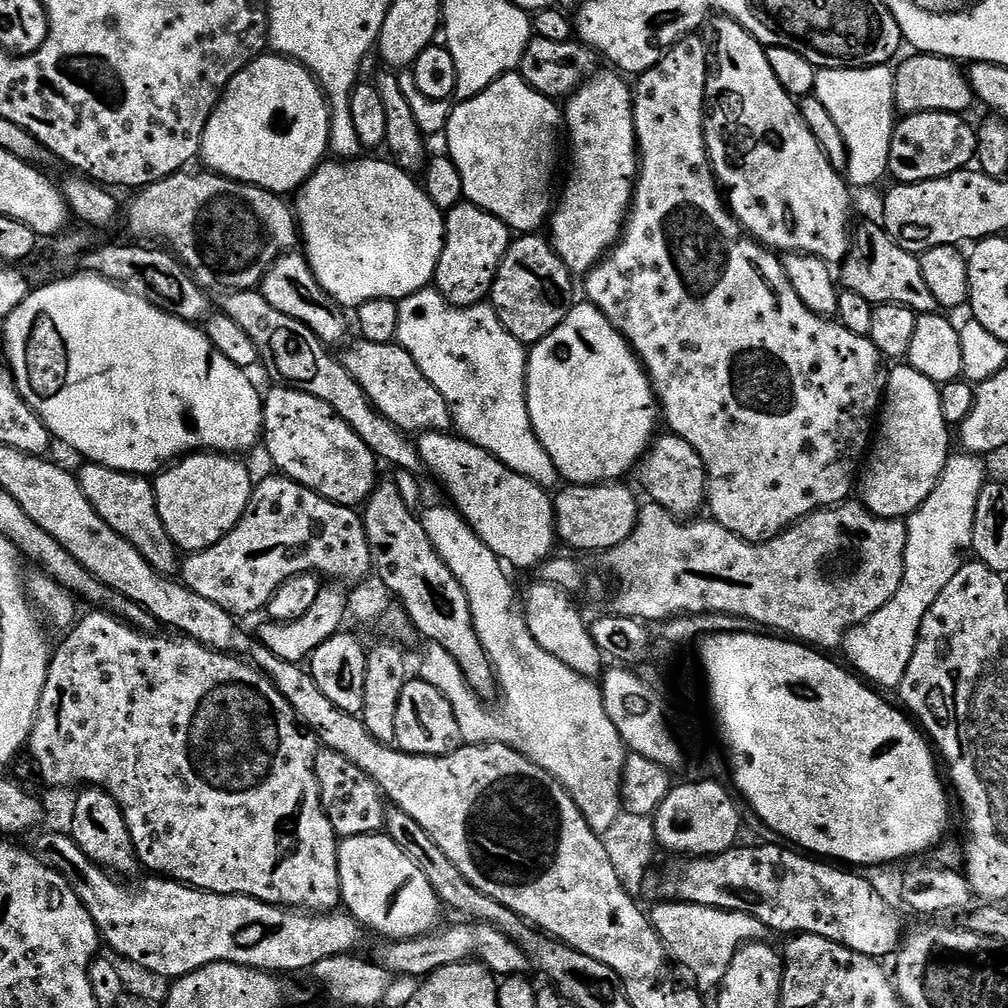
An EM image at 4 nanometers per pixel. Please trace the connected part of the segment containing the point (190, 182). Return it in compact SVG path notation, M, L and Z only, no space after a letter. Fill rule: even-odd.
M185 170L159 180L149 188L139 189L128 208L128 228L134 235L141 236L136 237L141 241L163 242L167 245L201 285L217 284L220 290L255 289L272 263L297 247L298 221L293 209L289 201L288 204L284 201L287 199L283 195L217 176L211 170L203 171L191 176L191 171Z

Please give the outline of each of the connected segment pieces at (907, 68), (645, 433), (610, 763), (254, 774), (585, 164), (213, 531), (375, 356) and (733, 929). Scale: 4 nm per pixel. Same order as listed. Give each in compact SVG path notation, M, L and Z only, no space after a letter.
M912 54L909 60L902 60L894 68L896 77L894 82L894 98L896 99L894 108L897 113L955 112L964 114L967 113L967 108L974 104L972 87L965 69L957 61L948 60L945 56L930 56L927 54Z
M581 302L577 308L576 305L569 307L568 317L549 336L531 345L526 391L534 434L538 442L542 442L546 454L550 454L557 473L563 479L565 476L568 484L615 481L623 477L620 476L623 472L630 471L632 467L635 469L653 443L657 431L656 420L658 424L658 401L652 390L652 381L648 379L631 344L608 321L606 314L602 314L593 304Z
M447 503L436 504L422 512L420 521L426 530L426 538L430 538L430 546L438 550L442 562L450 566L452 573L458 578L462 590L466 590L466 598L472 607L472 620L476 624L476 632L480 636L482 646L487 650L492 660L492 667L496 670L499 691L504 692L504 705L500 712L487 712L483 708L481 697L475 696L472 688L460 667L454 662L454 658L442 646L429 643L424 652L424 661L420 664L419 679L434 686L450 702L454 710L454 718L458 718L458 730L460 739L464 744L483 744L495 742L507 744L515 748L517 752L533 760L535 764L546 769L570 795L572 801L578 806L578 810L586 818L586 822L597 834L610 829L615 820L622 816L622 801L620 799L620 778L624 774L624 762L626 759L626 745L618 734L614 722L604 709L604 699L600 693L601 685L595 679L578 674L566 666L554 654L542 650L538 642L528 632L527 623L522 619L521 613L512 609L512 599L517 599L518 592L512 589L508 581L505 565L478 538L478 534L455 507Z
M92 610L89 616L81 615L75 621L72 633L65 638L60 644L60 649L53 651L50 656L48 665L48 677L46 678L46 686L42 690L42 698L38 702L38 710L34 718L34 726L32 732L28 736L26 752L32 755L32 760L36 763L36 768L40 771L40 776L52 788L64 788L67 784L80 784L76 786L88 785L93 788L103 788L105 792L109 792L116 802L122 814L126 818L126 826L130 830L130 838L136 847L136 858L141 865L144 864L152 874L159 874L161 877L169 880L179 880L180 883L188 885L190 888L200 888L204 892L217 892L223 896L249 896L255 900L261 900L267 904L279 904L285 908L295 908L313 914L327 914L341 907L340 899L340 867L338 866L338 837L336 831L330 826L330 818L326 818L324 807L320 801L320 787L316 781L316 754L318 751L318 740L315 735L306 731L305 725L301 723L296 715L296 711L290 706L290 702L286 702L286 698L279 690L276 689L275 682L260 671L255 664L247 659L241 658L236 654L226 652L217 652L214 648L208 648L204 644L200 644L197 640L183 634L164 634L168 636L160 636L161 634L149 634L141 632L132 627L130 624L124 623L118 617L113 616L107 610Z
M615 71L589 75L584 83L567 97L562 108L562 124L566 129L566 140L572 143L572 169L564 184L564 193L559 193L558 203L550 216L552 249L566 262L573 277L583 277L600 260L616 247L626 227L632 207L632 194L636 191L638 173L642 161L638 155L636 123L632 117L632 97L630 84L623 75Z
M201 450L177 459L155 477L158 514L162 514L162 522L177 548L188 554L200 552L204 548L214 546L223 536L230 534L230 530L234 530L250 502L254 487L254 479L252 480L247 466L240 460L243 459L232 454Z
M363 338L357 341L353 348L348 348L342 353L346 370L350 370L358 386L362 386L366 398L370 398L372 405L391 424L398 426L405 434L446 432L453 427L452 409L449 408L446 398L442 398L430 378L426 378L426 374L418 370L418 362L410 358L404 347L395 342L383 344Z
M660 902L653 908L656 909L651 909L650 919L664 947L681 969L692 971L695 987L700 990L715 989L719 985L741 944L763 941L770 932L758 918L746 913L728 912L706 905L685 906L679 902Z

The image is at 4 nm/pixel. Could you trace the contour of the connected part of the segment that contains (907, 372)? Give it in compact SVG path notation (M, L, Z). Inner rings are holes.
M900 362L897 364L900 365L898 365L893 372L891 369L891 371L887 373L882 407L878 413L878 423L874 428L874 439L871 441L870 451L867 453L866 463L863 465L862 475L858 480L859 503L863 504L873 516L881 516L883 520L899 520L901 518L907 518L914 510L918 510L918 506L922 506L922 502L926 502L926 498L930 498L930 494L934 490L934 486L938 482L938 478L942 474L942 470L946 466L946 462L950 455L950 449L948 449L948 432L950 432L950 425L948 425L946 418L942 414L940 388L935 382L933 382L933 380L926 378L926 374L918 374L918 370L914 370L907 364L907 362Z

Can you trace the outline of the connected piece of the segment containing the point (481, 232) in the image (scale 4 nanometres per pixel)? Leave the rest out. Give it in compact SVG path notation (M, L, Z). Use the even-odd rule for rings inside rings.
M467 202L447 209L444 222L444 249L436 267L434 287L458 308L481 303L491 293L496 271L508 252L514 233L500 219Z

